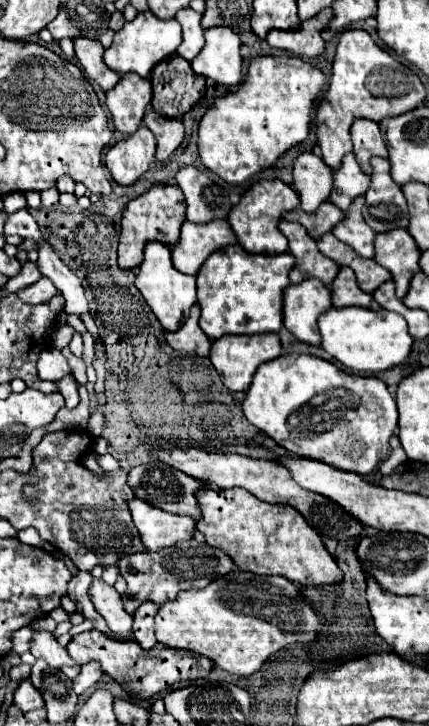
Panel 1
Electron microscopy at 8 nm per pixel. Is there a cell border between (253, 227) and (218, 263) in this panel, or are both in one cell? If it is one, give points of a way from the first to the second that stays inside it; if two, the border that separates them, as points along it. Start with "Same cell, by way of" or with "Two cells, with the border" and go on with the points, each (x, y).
Two cells, with the border (237, 244), (240, 244), (246, 251), (255, 254), (280, 255), (280, 253), (287, 252)

